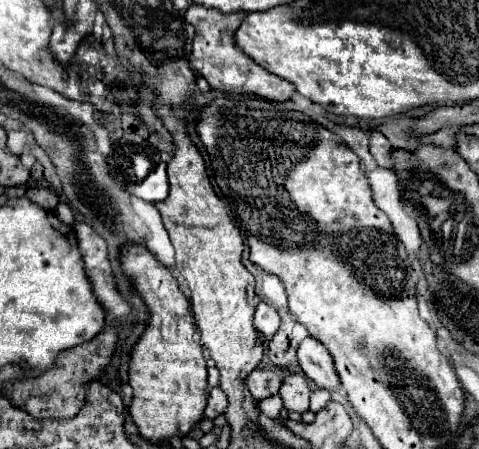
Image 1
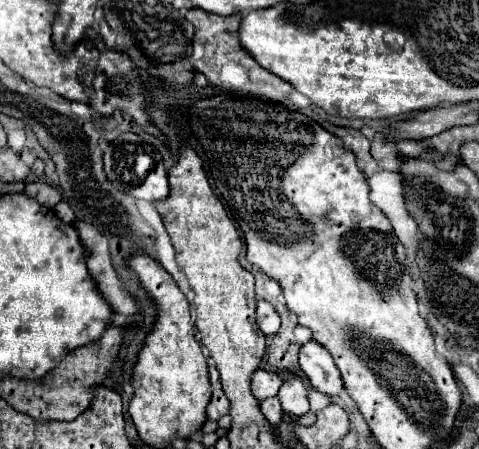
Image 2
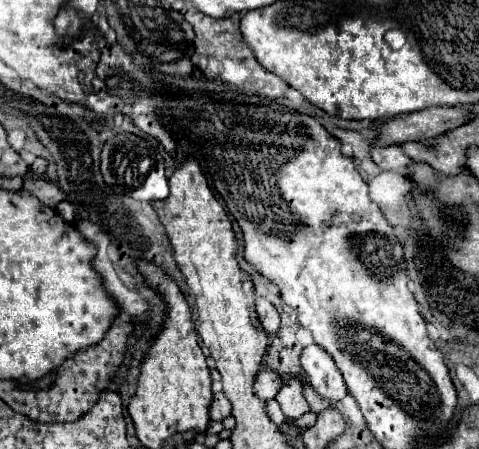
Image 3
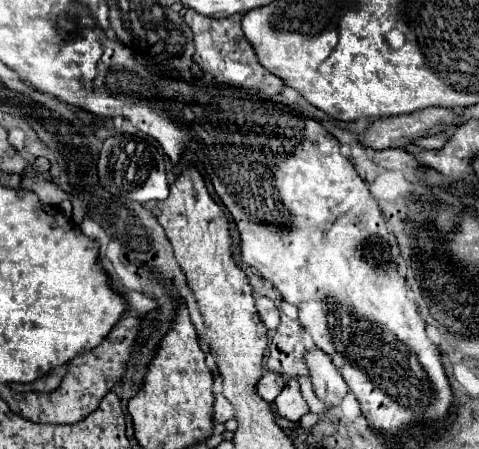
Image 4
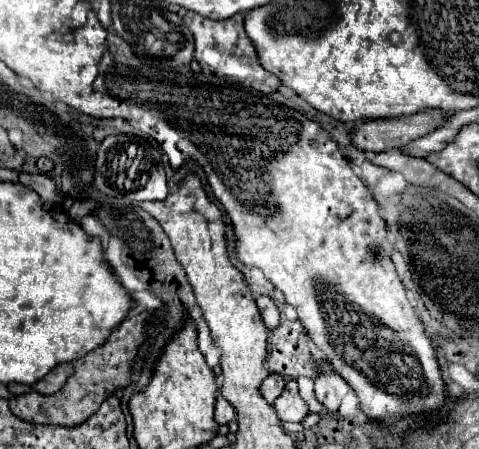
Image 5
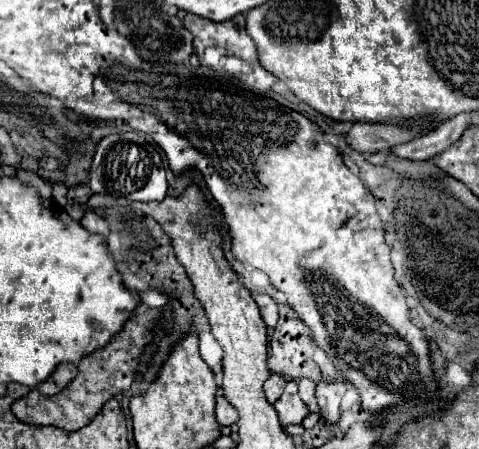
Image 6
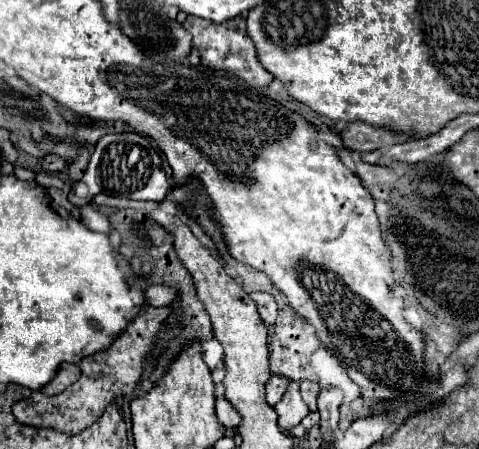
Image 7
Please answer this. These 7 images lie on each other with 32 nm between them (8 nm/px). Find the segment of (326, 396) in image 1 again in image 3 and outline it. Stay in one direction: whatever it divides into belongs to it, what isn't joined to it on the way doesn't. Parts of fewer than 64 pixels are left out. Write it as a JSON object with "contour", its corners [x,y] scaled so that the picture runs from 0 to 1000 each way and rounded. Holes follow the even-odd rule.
{"contour":[[[635,846],[630,855],[635,855],[635,882],[639,882],[639,895],[647,900],[647,913],[651,913],[651,918],[660,918],[660,922],[664,922],[664,918],[672,918],[681,904],[689,904],[689,900],[685,900],[685,891],[668,886],[668,882],[656,873],[656,864],[647,860],[647,851],[639,851],[639,846]]]}

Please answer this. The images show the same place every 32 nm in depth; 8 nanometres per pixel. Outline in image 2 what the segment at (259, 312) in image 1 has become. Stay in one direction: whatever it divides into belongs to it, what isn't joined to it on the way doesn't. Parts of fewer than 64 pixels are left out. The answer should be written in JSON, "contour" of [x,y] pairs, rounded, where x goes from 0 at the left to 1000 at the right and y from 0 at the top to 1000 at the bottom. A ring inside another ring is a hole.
{"contour":[[[539,668],[539,677],[534,677],[534,717],[559,753],[572,748],[585,731],[585,704],[572,690],[572,682],[559,677],[555,668]]]}

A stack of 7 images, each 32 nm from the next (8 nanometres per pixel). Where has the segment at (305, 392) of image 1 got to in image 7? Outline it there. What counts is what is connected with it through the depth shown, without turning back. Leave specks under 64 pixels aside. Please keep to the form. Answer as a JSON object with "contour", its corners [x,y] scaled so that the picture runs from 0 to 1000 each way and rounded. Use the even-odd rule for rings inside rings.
{"contour":[[[610,851],[601,860],[589,895],[576,900],[576,918],[580,918],[580,949],[589,962],[597,962],[610,949],[622,949],[630,940],[630,931],[643,922],[643,904],[626,882],[626,855]]]}

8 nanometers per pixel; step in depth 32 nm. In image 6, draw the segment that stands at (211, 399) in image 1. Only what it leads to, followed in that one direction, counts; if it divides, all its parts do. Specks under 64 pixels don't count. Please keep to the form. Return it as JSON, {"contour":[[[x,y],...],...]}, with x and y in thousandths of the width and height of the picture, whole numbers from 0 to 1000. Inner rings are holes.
{"contour":[[[455,882],[451,886],[451,931],[463,949],[484,949],[497,940],[497,918],[493,909],[468,886],[468,882]]]}

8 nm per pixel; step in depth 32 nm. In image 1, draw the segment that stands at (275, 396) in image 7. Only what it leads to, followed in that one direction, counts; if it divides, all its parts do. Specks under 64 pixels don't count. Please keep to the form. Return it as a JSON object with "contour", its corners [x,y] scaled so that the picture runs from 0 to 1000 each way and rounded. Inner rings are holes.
{"contour":[[[534,820],[522,837],[518,837],[518,869],[526,873],[526,882],[543,895],[559,882],[580,878],[580,864],[589,855],[589,837],[580,829],[559,829],[559,824],[543,824]]]}

